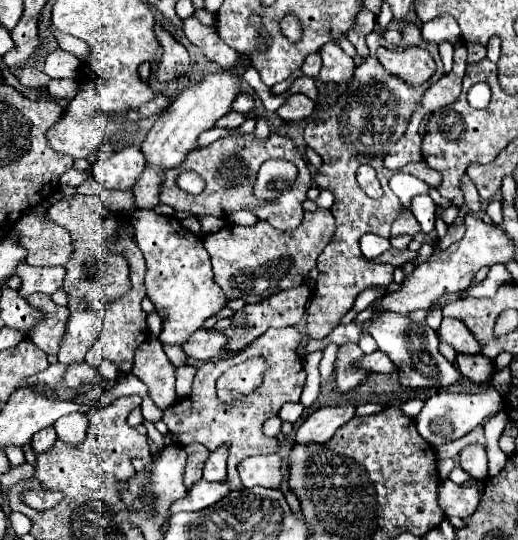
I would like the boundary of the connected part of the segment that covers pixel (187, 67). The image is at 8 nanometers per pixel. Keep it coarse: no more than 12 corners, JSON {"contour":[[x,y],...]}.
{"contour":[[155,24],[163,46],[157,80],[171,82],[191,74],[189,52]]}

